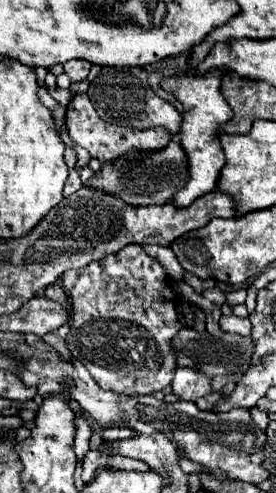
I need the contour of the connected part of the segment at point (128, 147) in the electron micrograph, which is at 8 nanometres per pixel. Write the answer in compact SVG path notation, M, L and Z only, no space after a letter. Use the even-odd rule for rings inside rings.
M78 93L72 97L72 101L66 105L66 127L68 127L68 135L74 141L74 145L84 147L94 159L98 159L100 163L106 161L114 161L118 157L124 157L132 151L138 153L156 153L160 149L164 149L174 135L164 129L164 127L152 127L152 129L134 129L134 127L118 127L112 123L106 123L98 117L96 109L92 107L92 103L84 101L84 93Z

